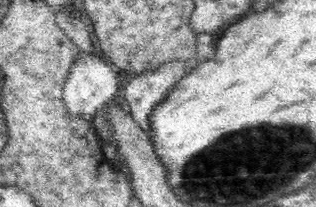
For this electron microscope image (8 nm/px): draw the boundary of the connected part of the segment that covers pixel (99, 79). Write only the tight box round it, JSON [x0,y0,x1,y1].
[63,50,118,121]

